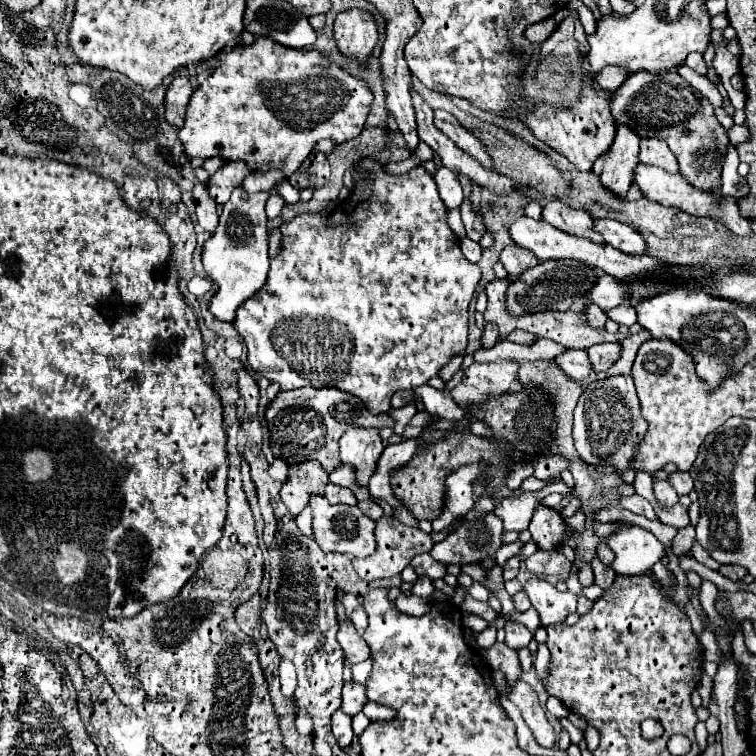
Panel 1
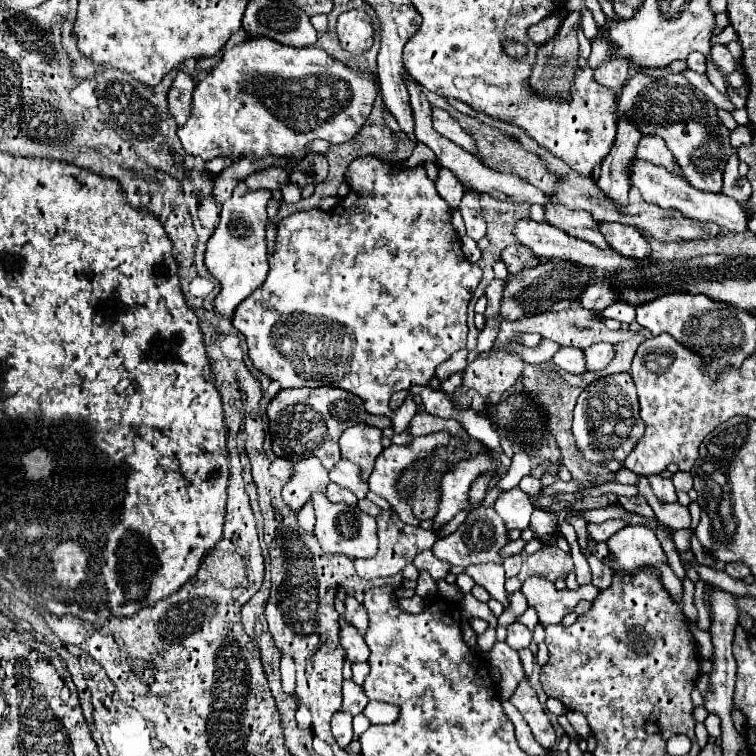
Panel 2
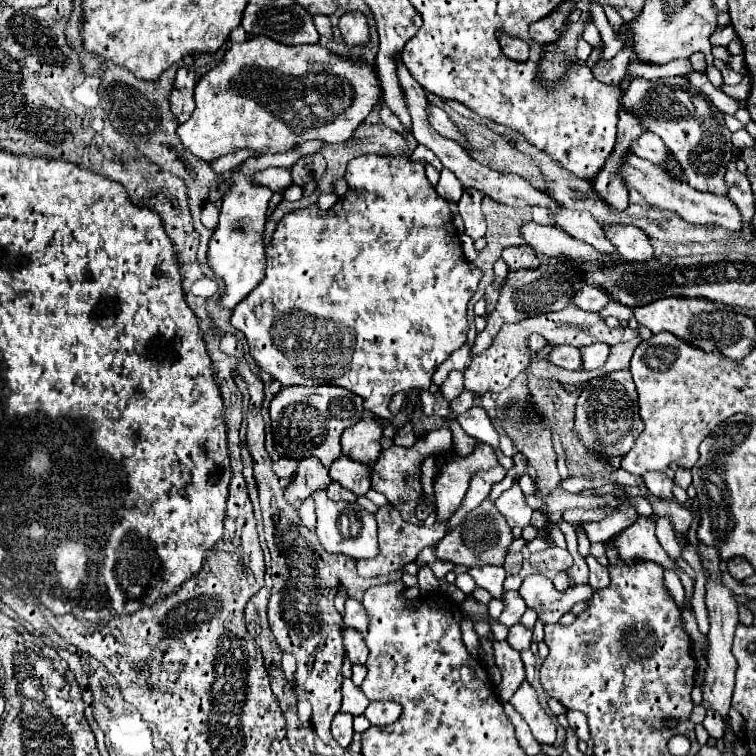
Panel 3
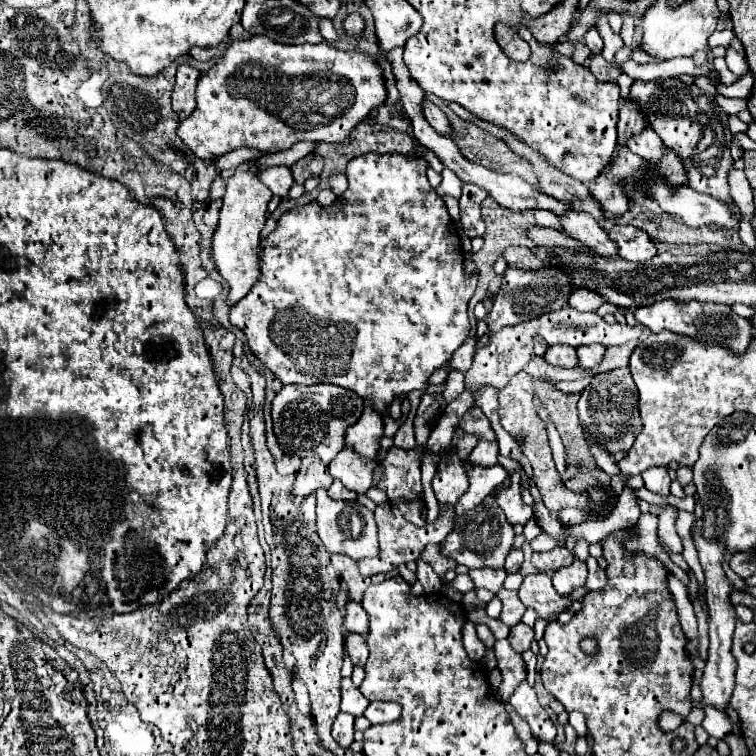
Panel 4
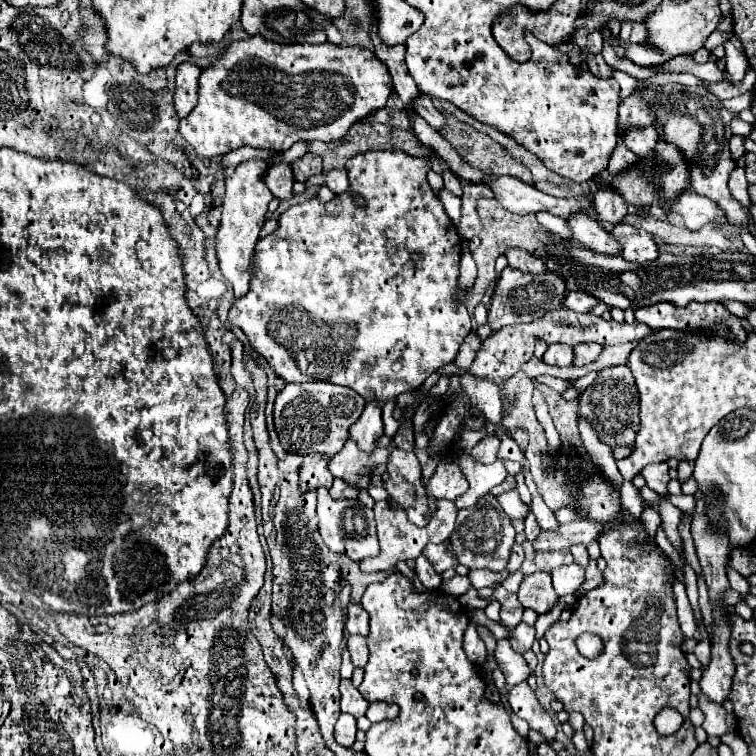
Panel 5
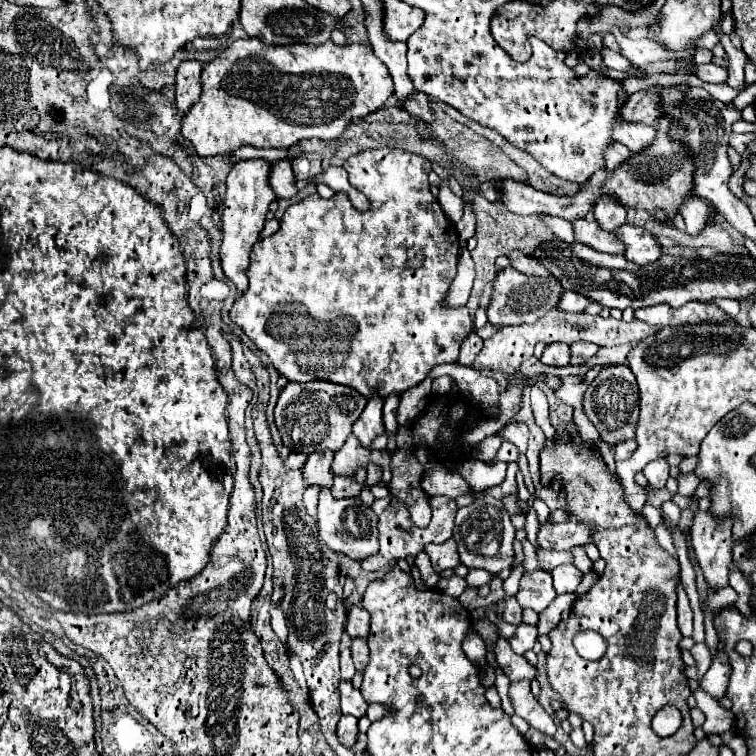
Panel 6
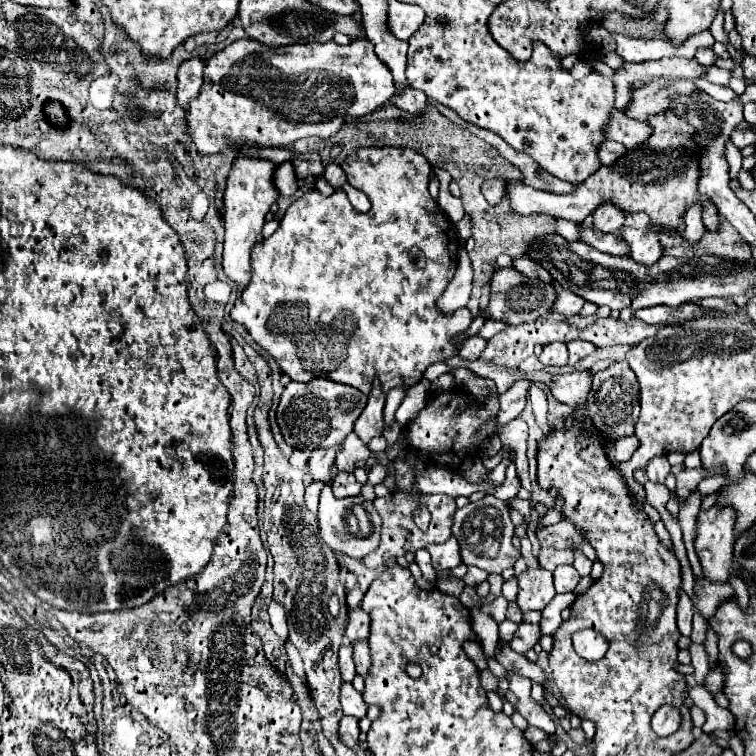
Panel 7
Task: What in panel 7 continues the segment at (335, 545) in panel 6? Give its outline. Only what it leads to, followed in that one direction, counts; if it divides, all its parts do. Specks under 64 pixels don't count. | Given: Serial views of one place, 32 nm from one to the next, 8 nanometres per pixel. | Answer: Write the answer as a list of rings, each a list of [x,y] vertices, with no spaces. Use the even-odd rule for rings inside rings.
[[[326,486],[320,494],[320,506],[318,506],[318,522],[320,522],[320,534],[322,540],[334,550],[334,552],[344,552],[352,558],[362,560],[368,552],[374,552],[378,548],[378,540],[380,540],[380,526],[382,520],[378,516],[378,512],[374,510],[372,502],[364,500],[362,494],[360,496],[352,496],[352,498],[336,498],[332,494],[332,488]]]

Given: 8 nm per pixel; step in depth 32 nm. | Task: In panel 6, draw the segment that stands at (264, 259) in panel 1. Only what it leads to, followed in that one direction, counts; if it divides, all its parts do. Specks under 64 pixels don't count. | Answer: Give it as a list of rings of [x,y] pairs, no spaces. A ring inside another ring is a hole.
[[[240,160],[232,166],[226,180],[226,194],[222,200],[222,248],[220,260],[226,278],[244,292],[248,288],[248,266],[250,266],[250,250],[258,242],[266,212],[270,204],[276,200],[274,190],[270,188],[270,168],[272,164],[266,160]]]

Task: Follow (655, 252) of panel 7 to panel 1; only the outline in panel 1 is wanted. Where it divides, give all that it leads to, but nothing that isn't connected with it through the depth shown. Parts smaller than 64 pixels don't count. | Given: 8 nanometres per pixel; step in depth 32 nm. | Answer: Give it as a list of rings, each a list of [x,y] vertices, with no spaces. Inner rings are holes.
[[[596,220],[596,232],[600,232],[612,248],[630,254],[630,256],[642,256],[646,254],[648,246],[638,230],[634,230],[628,224],[616,222],[616,220]]]

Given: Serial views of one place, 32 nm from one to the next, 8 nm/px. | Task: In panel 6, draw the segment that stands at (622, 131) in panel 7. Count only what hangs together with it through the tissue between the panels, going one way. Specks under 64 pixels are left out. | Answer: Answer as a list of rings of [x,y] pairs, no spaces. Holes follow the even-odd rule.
[[[618,114],[616,124],[612,126],[612,140],[622,142],[630,152],[640,152],[644,150],[648,144],[652,144],[654,136],[656,136],[656,128],[648,126],[648,124],[640,124],[640,122],[626,122],[622,120],[622,116]]]

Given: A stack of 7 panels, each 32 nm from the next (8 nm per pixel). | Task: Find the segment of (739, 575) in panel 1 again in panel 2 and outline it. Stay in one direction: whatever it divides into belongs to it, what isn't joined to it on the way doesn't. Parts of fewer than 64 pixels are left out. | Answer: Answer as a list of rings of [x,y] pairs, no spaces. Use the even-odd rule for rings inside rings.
[[[730,562],[730,564],[726,564],[724,570],[736,580],[744,580],[746,576],[750,576],[750,568],[746,564],[742,564],[742,562]]]

